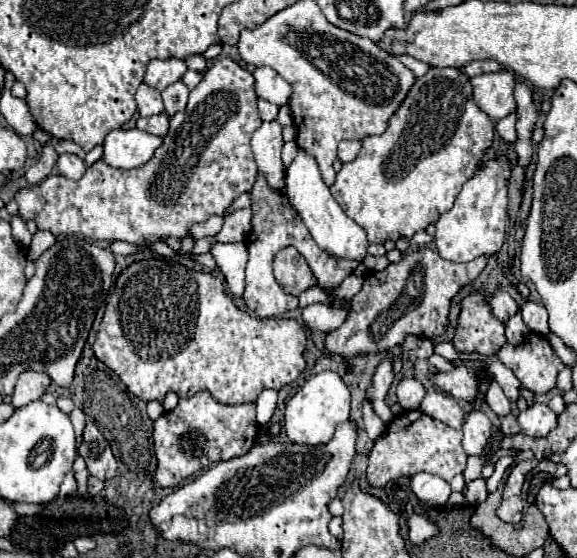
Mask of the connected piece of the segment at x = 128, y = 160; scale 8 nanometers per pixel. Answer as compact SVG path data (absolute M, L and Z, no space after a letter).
M138 128L112 130L102 144L102 162L106 162L112 168L138 168L154 156L154 150L160 144L160 136L146 134Z

